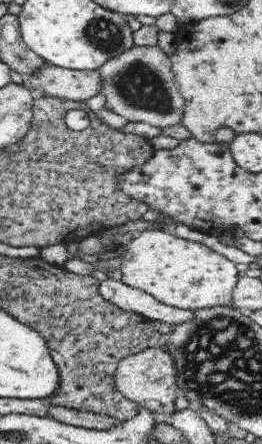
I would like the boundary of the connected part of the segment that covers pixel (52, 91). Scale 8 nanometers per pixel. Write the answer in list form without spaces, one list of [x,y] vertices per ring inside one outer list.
[[[45,63],[43,66],[24,76],[24,85],[29,90],[40,91],[43,97],[57,97],[66,101],[83,102],[99,93],[100,78],[97,70],[71,70]]]

